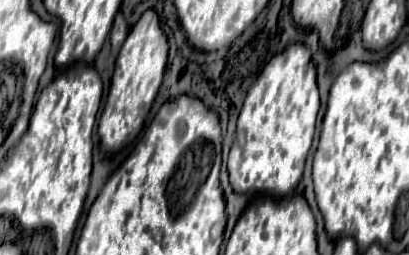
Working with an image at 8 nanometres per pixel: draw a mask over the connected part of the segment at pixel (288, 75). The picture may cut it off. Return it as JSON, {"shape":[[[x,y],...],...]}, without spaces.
{"shape":[[[301,42],[289,44],[273,56],[245,94],[237,120],[235,142],[229,152],[229,178],[235,192],[271,192],[285,196],[295,190],[303,176],[305,158],[311,150],[319,91],[311,48]]]}

